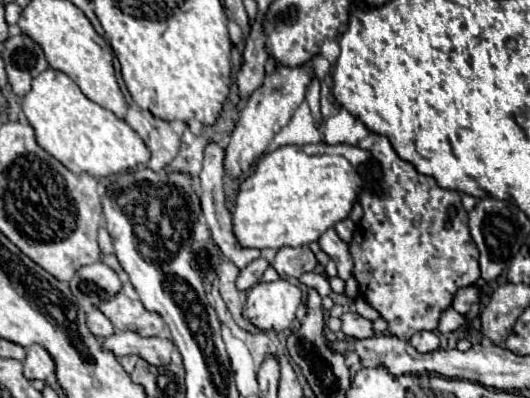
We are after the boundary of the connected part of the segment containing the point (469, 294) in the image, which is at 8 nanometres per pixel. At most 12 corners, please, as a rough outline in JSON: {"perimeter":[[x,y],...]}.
{"perimeter":[[462,287],[454,293],[452,307],[468,313],[472,303],[480,303],[476,287]]}

